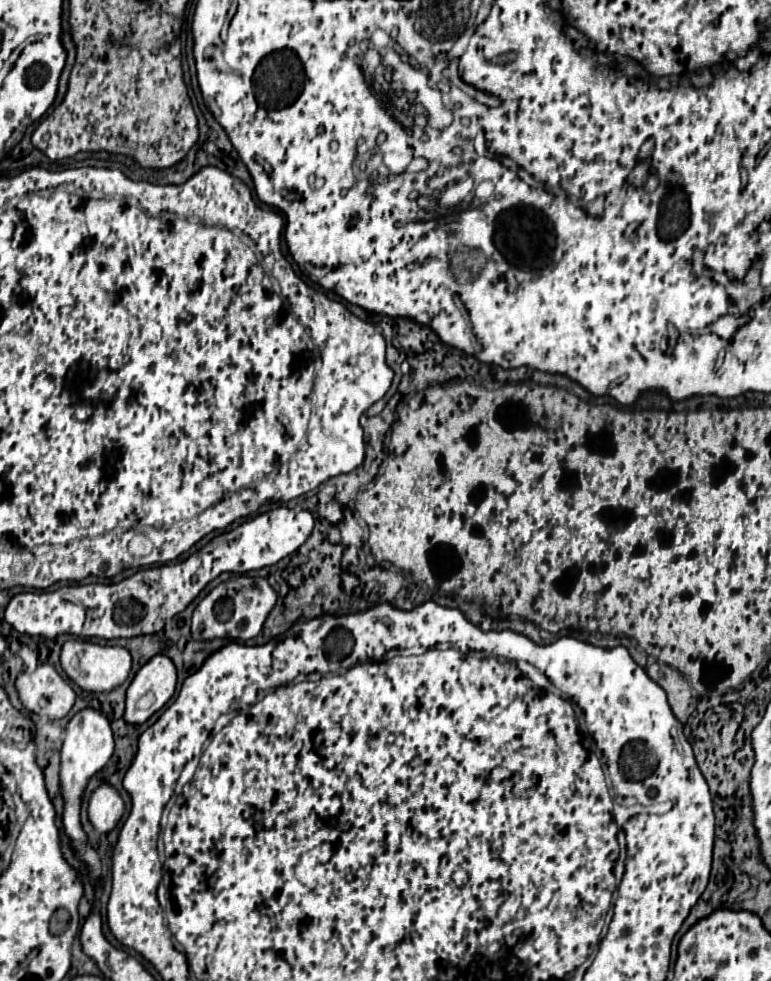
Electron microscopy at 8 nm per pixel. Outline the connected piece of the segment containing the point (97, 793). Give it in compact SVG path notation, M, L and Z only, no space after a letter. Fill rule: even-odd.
M104 784L94 790L88 802L88 818L96 832L100 834L112 832L118 826L122 814L124 814L124 802L112 786Z

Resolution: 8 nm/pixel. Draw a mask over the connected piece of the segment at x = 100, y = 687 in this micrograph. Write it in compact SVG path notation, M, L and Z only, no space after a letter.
M68 640L62 646L60 662L62 662L66 676L86 692L110 692L110 690L118 688L132 670L132 656L126 648L100 646L100 644L82 642L82 640Z

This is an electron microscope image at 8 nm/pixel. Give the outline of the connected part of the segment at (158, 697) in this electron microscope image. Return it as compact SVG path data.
M162 654L154 656L148 664L144 664L138 674L134 676L128 692L126 692L126 710L124 720L126 724L144 724L152 714L156 714L174 694L176 690L176 670L170 658L162 658Z

